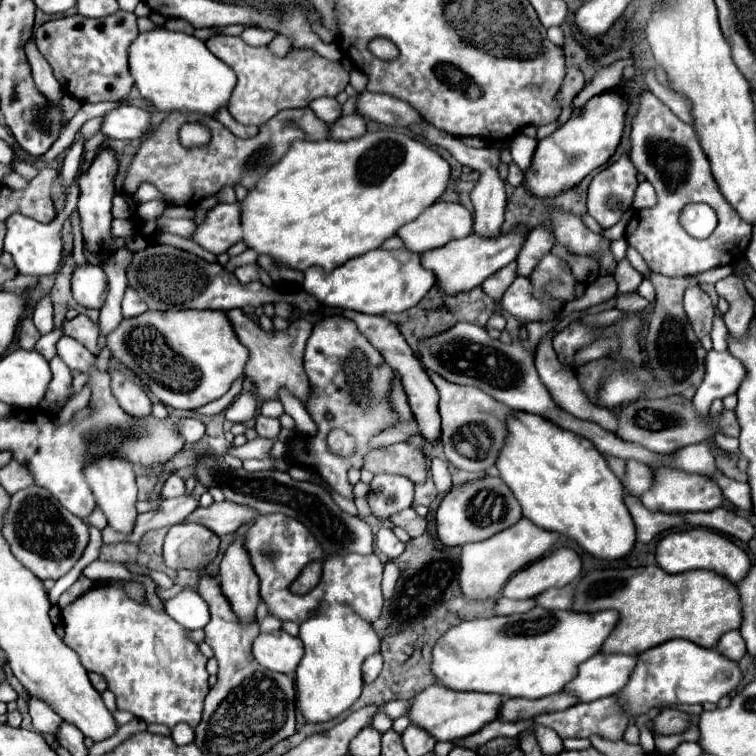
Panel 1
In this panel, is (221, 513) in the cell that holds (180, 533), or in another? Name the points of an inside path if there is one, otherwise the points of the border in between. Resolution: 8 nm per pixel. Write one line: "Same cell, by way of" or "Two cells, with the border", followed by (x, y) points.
Two cells, with the border (184, 522), (200, 524), (201, 526), (204, 526), (205, 528), (211, 530), (211, 532), (214, 532), (219, 537)

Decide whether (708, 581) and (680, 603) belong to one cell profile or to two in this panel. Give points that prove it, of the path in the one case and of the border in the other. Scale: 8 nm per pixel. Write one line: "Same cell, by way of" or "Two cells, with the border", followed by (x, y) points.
Same cell, by way of (678, 598)

